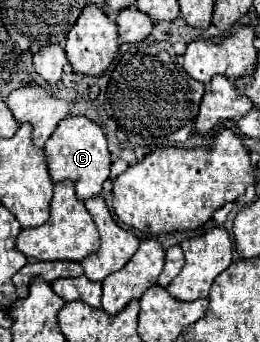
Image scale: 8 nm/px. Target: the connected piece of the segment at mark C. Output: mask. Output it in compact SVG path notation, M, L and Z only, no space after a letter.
M83 115L67 117L65 121L61 121L61 125L55 129L55 133L45 143L43 151L45 151L45 159L47 159L49 177L55 183L59 183L63 179L71 179L75 183L75 195L81 201L97 197L101 193L103 181L109 179L111 155L107 151L107 139L101 131L101 127Z

